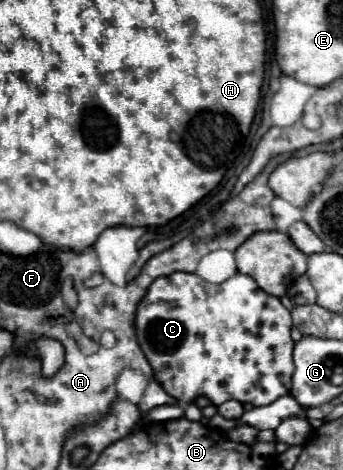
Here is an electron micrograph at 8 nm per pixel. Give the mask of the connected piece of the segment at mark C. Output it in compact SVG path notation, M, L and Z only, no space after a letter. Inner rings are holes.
M172 273L172 275L164 275L164 277L158 277L146 291L146 295L142 297L142 301L138 303L136 307L136 315L134 315L134 327L136 327L136 341L138 345L142 347L152 371L154 371L154 377L156 381L160 381L160 385L164 387L164 391L178 399L178 401L184 401L184 403L192 403L196 397L200 395L206 395L216 407L222 405L224 401L228 399L236 399L240 403L252 403L252 405L270 405L274 403L278 397L282 395L288 395L290 393L290 375L294 371L294 363L290 363L290 355L292 355L292 349L294 349L294 341L290 337L290 327L292 327L292 319L290 319L290 311L280 303L278 297L274 295L268 295L266 291L262 291L258 287L258 283L250 277L250 275L244 275L244 273L236 273L232 275L230 279L226 279L224 283L220 285L214 285L214 283L208 283L204 281L202 277L198 277L196 273Z

